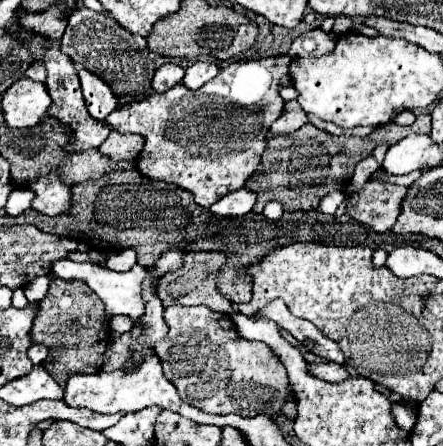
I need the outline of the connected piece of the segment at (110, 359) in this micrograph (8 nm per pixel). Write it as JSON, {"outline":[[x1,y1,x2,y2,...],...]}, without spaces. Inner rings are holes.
{"outline":[[148,275,146,281,142,283,142,295,144,295,146,311,144,311,144,315,138,319,138,323,136,323,128,333,110,339,110,345,108,345,106,353,104,353,102,371,112,373,112,371,118,371,118,369,136,369,146,357,156,355,154,345,156,345,158,341,162,341,162,339,166,337,166,333,168,333,168,325,166,325,166,321,164,321,164,317,162,317,164,305,162,305,162,301,158,299,156,283,158,283,158,277,154,277,154,275]]}

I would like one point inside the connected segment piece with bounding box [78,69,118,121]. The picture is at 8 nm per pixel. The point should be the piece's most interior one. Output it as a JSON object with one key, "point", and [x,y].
{"point":[99,98]}

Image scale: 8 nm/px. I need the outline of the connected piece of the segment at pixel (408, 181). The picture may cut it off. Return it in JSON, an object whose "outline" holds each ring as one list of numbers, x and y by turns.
{"outline":[[378,169,376,173,378,173,378,175,382,173,382,175,384,175,384,177,382,177,384,181,390,181,390,183,398,183,398,185,406,185,406,187,410,187,414,181,418,181,418,179,422,177,422,173,424,173,424,171,412,171,412,173,408,173,408,175,400,175,400,177,388,175,388,173,384,173,382,169]]}

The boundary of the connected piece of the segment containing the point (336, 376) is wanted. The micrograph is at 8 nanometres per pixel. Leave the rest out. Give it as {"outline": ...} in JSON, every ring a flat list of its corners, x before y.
{"outline":[[316,363,316,365,310,365,310,371,328,383,340,383,348,379,348,369,336,363]]}

